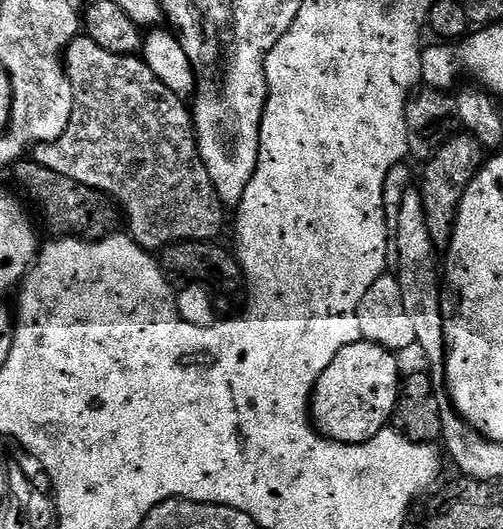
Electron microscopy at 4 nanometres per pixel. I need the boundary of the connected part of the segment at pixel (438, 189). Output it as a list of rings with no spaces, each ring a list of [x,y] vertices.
[[[460,131],[449,137],[423,166],[424,178],[420,181],[418,192],[426,215],[426,231],[430,231],[430,239],[435,243],[437,250],[447,250],[448,244],[452,242],[452,232],[456,226],[462,195],[466,195],[466,187],[470,187],[474,175],[485,160],[486,151],[480,146],[478,139]]]

